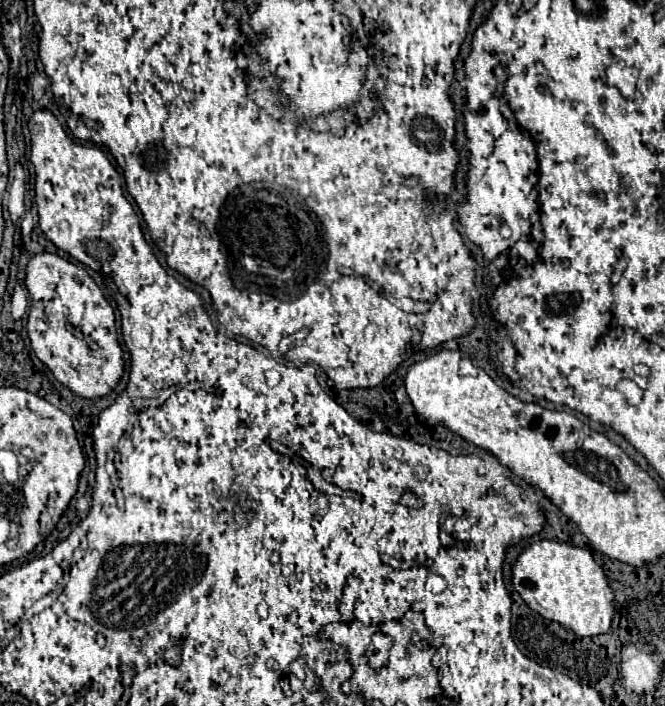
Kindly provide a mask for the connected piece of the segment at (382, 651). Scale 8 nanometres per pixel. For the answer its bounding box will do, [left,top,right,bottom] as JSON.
[371,633,391,657]

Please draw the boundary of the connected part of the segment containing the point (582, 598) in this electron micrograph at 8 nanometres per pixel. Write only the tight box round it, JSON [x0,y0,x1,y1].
[511,539,615,637]

